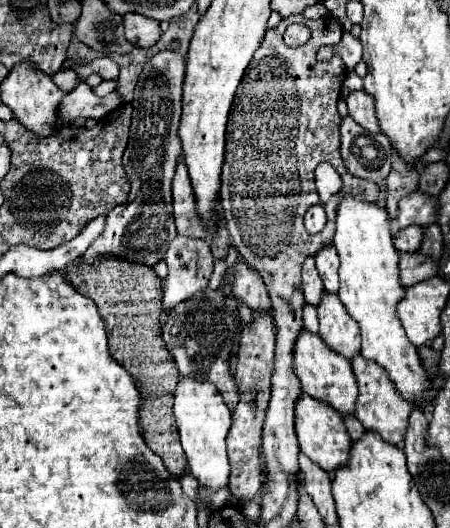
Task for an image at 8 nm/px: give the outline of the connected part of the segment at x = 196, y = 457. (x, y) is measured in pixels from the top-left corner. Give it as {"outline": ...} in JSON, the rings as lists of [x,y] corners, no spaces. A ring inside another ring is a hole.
{"outline":[[[181,377],[175,389],[175,419],[181,435],[181,445],[189,461],[189,471],[193,477],[199,479],[199,499],[205,495],[227,487],[229,483],[229,459],[227,459],[227,447],[225,437],[231,427],[231,411],[223,403],[221,393],[217,393],[217,387],[213,383],[201,383],[197,379],[185,379]]]}

